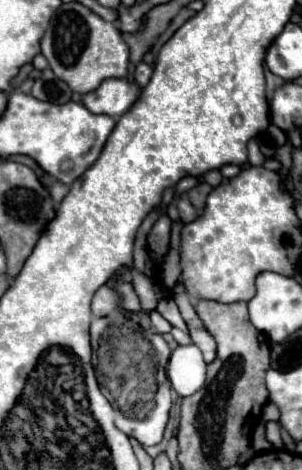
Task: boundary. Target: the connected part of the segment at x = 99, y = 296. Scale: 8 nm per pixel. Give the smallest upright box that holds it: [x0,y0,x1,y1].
[91,283,141,317]

